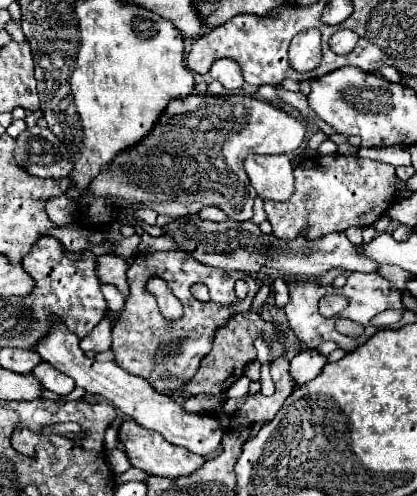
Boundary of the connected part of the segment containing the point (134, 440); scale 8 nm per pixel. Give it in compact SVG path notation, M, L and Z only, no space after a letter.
M128 419L128 421L122 423L122 427L120 427L120 443L126 449L126 455L128 455L130 463L132 463L132 467L138 467L138 469L146 471L148 475L178 479L178 477L186 477L186 475L196 473L206 461L204 457L200 457L196 453L188 453L186 447L172 445L164 437L160 437L158 433L140 427L134 419Z

